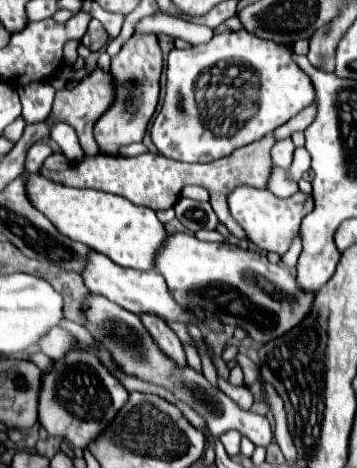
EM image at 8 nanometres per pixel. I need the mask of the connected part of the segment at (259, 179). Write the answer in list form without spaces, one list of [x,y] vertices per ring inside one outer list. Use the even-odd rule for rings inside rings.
[[[305,107],[301,113],[297,113],[293,119],[289,119],[285,125],[281,125],[271,135],[267,135],[255,143],[249,143],[249,145],[233,151],[231,155],[221,157],[213,163],[205,163],[205,165],[199,165],[199,163],[189,165],[189,163],[167,159],[163,155],[155,155],[155,153],[143,153],[137,157],[111,157],[111,155],[99,153],[95,157],[85,157],[85,161],[75,163],[67,171],[53,173],[47,169],[41,169],[41,173],[45,177],[49,177],[51,181],[57,181],[57,183],[63,183],[69,187],[89,187],[89,189],[101,189],[107,193],[121,195],[121,197],[129,199],[131,203],[149,207],[153,211],[173,207],[175,199],[179,199],[179,193],[185,185],[201,185],[209,191],[211,205],[213,205],[219,221],[229,229],[229,233],[233,233],[237,239],[247,239],[245,231],[239,227],[239,223],[235,223],[235,219],[229,213],[229,207],[227,207],[229,191],[233,191],[239,185],[251,185],[251,187],[265,189],[267,181],[269,181],[269,173],[271,173],[269,151],[271,151],[273,143],[277,139],[291,137],[291,133],[295,133],[295,131],[303,131],[313,119],[315,119],[315,107]]]

